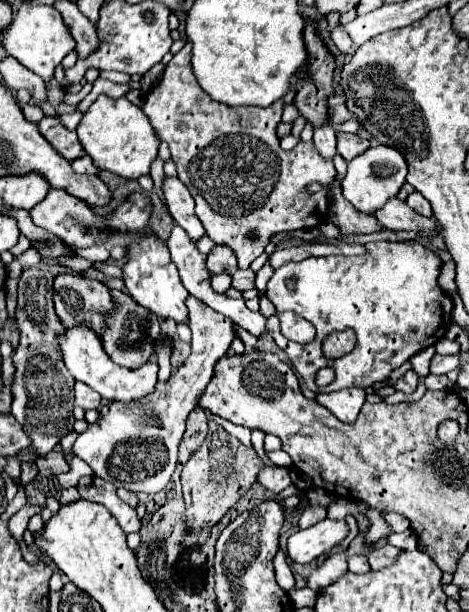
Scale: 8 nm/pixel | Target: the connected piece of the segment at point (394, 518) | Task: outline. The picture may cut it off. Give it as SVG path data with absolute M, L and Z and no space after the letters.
M382 512L381 514L392 532L401 533L410 528L409 520L400 514L394 512Z

